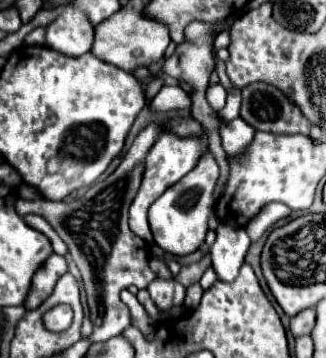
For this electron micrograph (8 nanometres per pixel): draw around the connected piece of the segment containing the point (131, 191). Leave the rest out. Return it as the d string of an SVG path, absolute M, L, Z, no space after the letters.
M162 122L148 124L136 136L136 140L132 142L130 150L124 154L116 172L112 172L104 182L96 182L78 200L50 202L50 200L22 200L20 198L16 202L16 208L22 216L26 216L26 212L44 216L52 224L52 228L62 236L62 240L68 244L74 262L82 272L90 318L94 324L94 330L88 336L90 342L110 340L118 336L124 328L132 326L132 316L126 304L122 304L120 300L120 290L132 284L138 288L146 288L150 280L156 278L156 274L148 266L150 252L148 252L146 242L138 238L128 226L128 208L142 186L146 154L150 152L150 148L154 146L162 130L164 130Z

